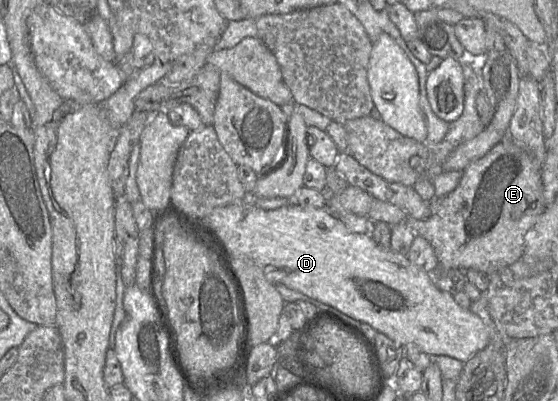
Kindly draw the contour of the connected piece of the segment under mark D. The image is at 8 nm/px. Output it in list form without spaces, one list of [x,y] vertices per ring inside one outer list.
[[[241,201],[216,207],[203,220],[223,241],[231,257],[251,259],[262,269],[269,282],[283,284],[367,323],[400,346],[413,343],[432,357],[446,355],[466,363],[490,341],[491,326],[487,319],[460,307],[453,295],[440,290],[432,275],[411,263],[407,255],[379,246],[370,233],[349,230],[327,208],[306,208],[293,203],[264,210],[253,202]]]

